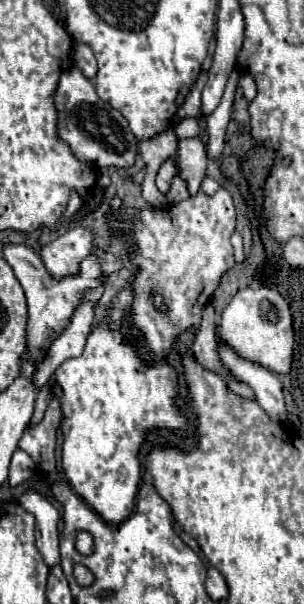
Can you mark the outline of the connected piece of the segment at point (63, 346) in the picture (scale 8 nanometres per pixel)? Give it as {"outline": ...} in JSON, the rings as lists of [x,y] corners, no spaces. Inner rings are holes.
{"outline":[[[102,287],[88,291],[84,301],[80,303],[80,307],[76,309],[68,329],[64,329],[64,333],[52,343],[52,349],[48,351],[48,357],[44,357],[44,361],[40,361],[40,373],[36,373],[36,387],[40,389],[42,385],[46,385],[52,377],[52,373],[56,371],[56,367],[70,359],[70,357],[78,357],[84,349],[84,341],[92,329],[92,321],[94,321],[94,305],[98,303],[98,299],[102,297]]]}

